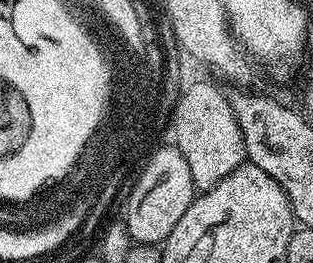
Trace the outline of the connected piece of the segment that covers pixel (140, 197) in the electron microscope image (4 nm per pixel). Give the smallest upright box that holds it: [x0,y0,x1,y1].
[128,147,198,246]

